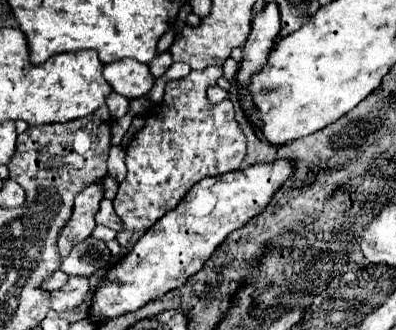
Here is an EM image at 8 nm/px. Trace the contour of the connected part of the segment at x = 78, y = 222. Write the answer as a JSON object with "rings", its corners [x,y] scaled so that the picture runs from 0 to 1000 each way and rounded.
{"rings":[[[253,548],[222,561],[212,579],[202,579],[192,591],[182,658],[167,676],[167,688],[152,700],[152,724],[146,724],[146,755],[152,755],[157,785],[182,761],[182,748],[192,736],[212,730],[242,688],[237,652],[253,633],[258,597],[263,597],[263,573],[258,573]]]}

